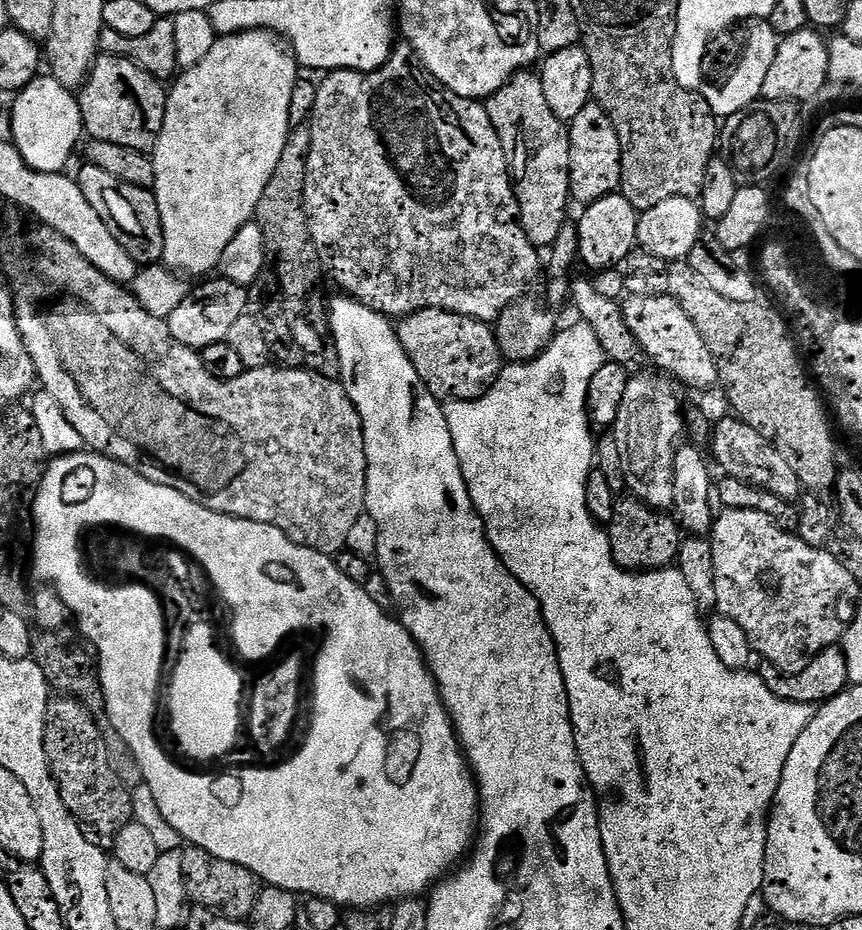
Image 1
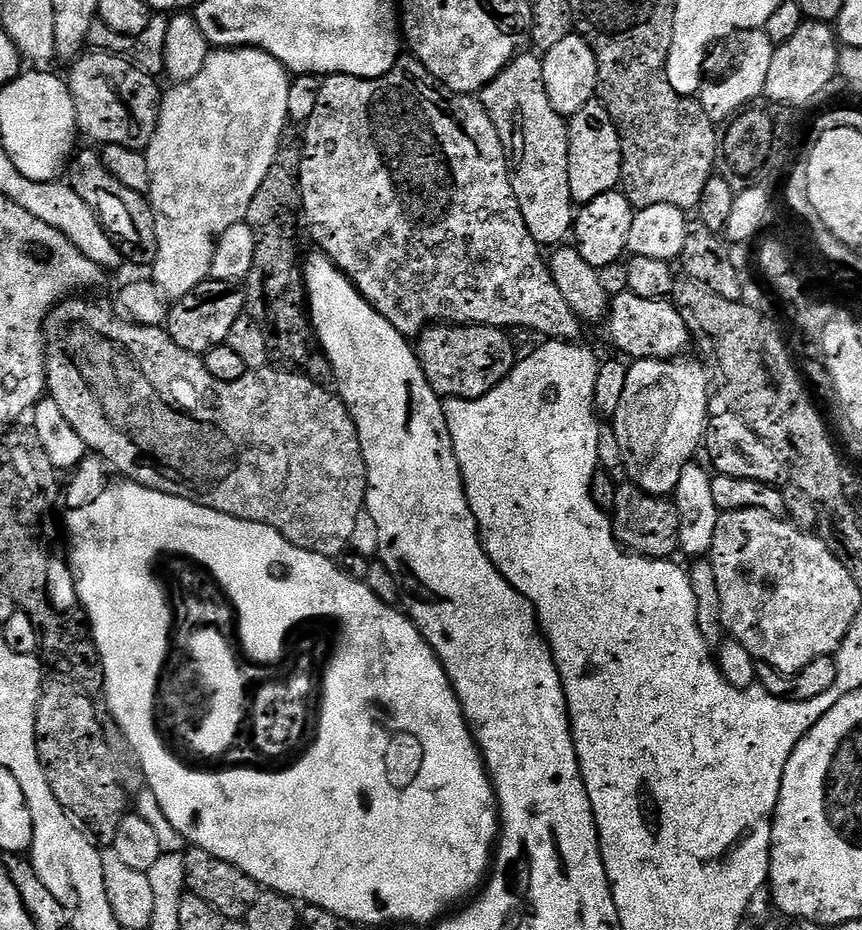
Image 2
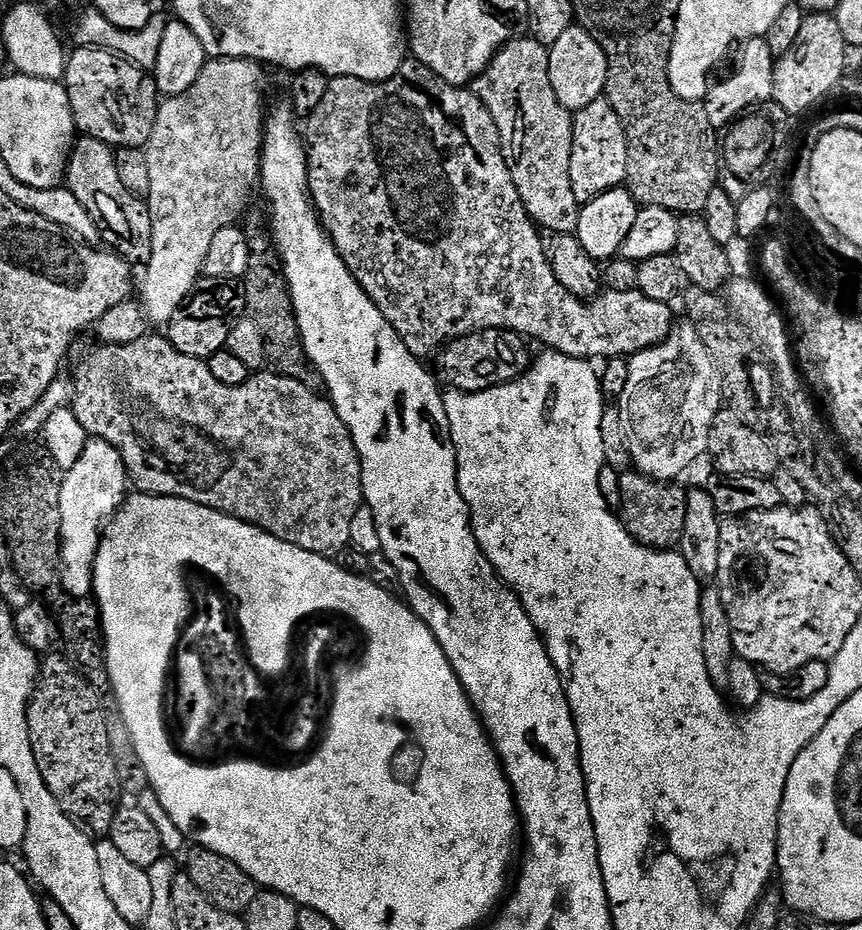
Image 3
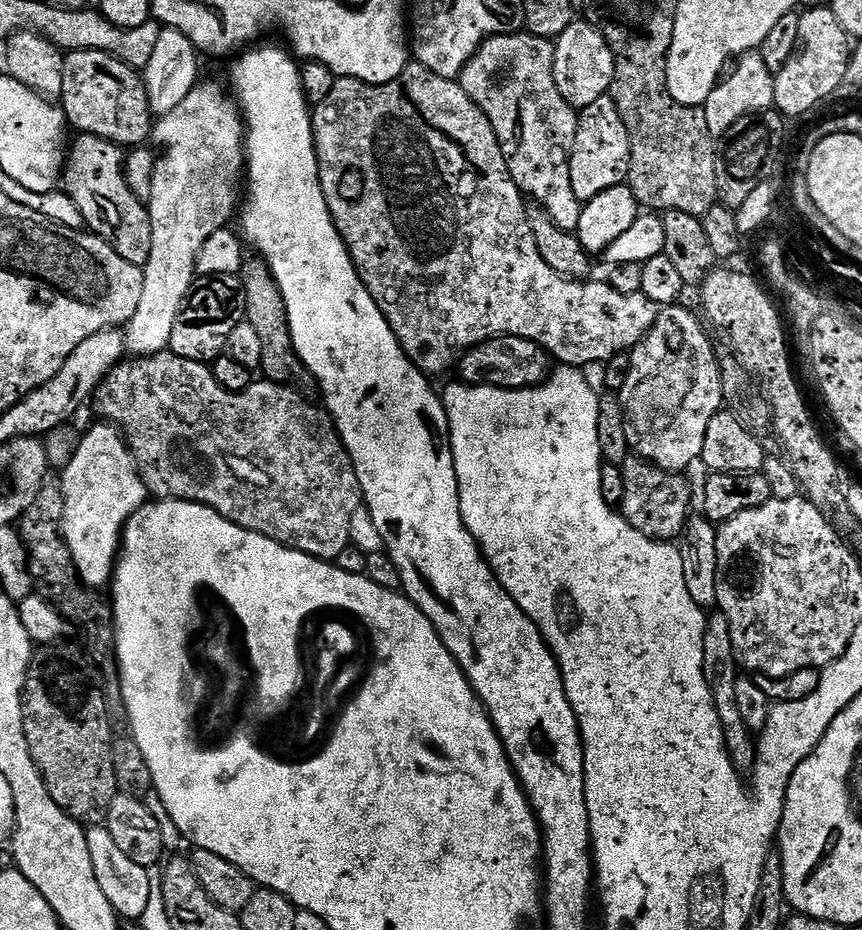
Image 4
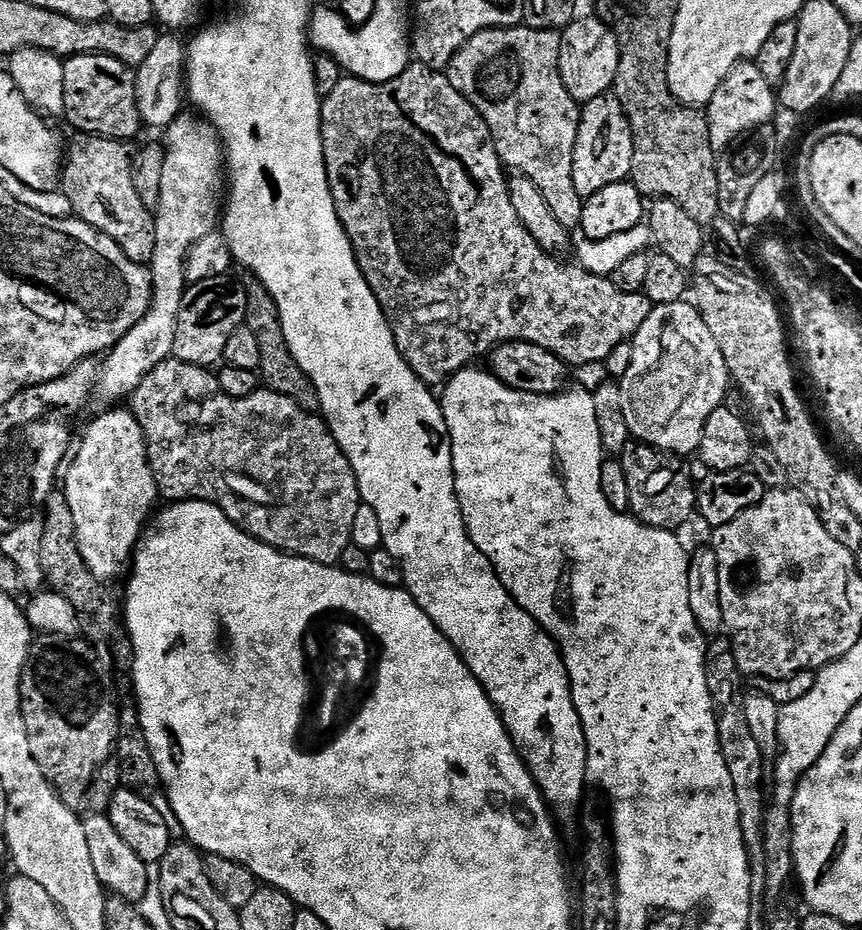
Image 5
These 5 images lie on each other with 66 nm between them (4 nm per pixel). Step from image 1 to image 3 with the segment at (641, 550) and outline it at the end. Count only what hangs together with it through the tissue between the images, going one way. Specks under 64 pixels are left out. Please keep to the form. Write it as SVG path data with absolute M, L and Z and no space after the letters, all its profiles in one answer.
M635 470L621 472L620 485L622 494L618 515L621 524L630 535L647 548L675 549L682 538L682 526L686 526L686 498L688 495L685 489L680 489L679 483L655 480Z

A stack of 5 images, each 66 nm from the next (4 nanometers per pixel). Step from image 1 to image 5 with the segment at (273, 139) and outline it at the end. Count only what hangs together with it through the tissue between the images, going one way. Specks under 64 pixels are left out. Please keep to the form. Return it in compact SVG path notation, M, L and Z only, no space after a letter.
M181 114L166 130L166 138L162 143L165 147L166 162L162 169L162 194L158 206L154 210L156 218L156 245L154 258L150 265L152 273L152 305L150 310L116 343L116 347L107 353L98 377L98 396L104 400L120 400L131 397L135 388L143 382L156 366L172 356L174 334L178 326L178 310L182 306L182 298L186 281L184 279L184 259L192 249L194 242L206 238L206 234L217 231L222 220L222 201L226 192L226 148L222 143L219 132L211 124L205 122L199 115Z

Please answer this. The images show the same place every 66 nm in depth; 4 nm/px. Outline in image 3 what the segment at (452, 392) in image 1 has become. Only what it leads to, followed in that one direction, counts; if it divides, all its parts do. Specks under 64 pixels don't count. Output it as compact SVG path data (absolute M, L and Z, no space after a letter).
M491 328L450 340L438 353L435 375L445 389L453 392L485 392L516 379L527 369L530 355L524 349L525 337L505 328Z

